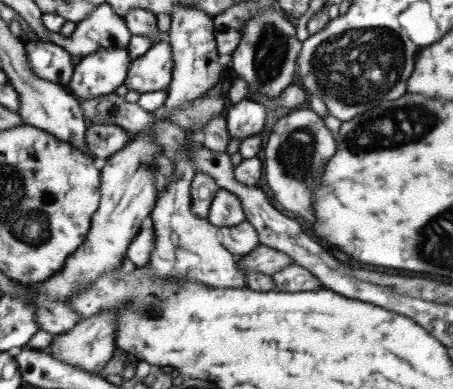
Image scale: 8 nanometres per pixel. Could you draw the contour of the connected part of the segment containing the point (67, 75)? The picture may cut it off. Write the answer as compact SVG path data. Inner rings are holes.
M47 42L24 43L31 70L49 82L67 85L74 73L73 58L64 48Z

